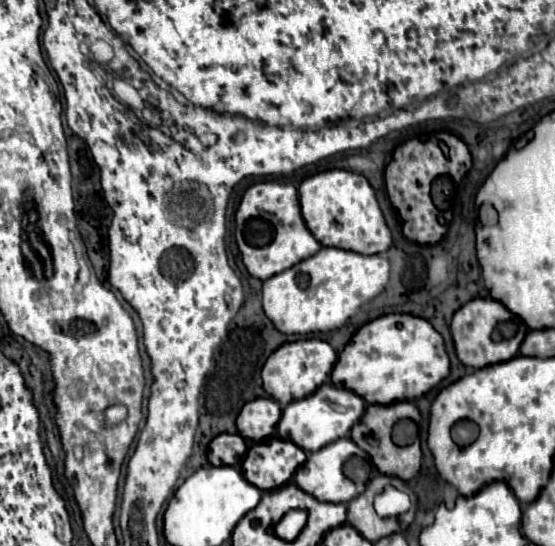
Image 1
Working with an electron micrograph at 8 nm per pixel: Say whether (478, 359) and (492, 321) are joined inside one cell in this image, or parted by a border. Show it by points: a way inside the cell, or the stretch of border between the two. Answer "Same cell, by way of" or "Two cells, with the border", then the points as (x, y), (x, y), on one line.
Same cell, by way of (476, 346)

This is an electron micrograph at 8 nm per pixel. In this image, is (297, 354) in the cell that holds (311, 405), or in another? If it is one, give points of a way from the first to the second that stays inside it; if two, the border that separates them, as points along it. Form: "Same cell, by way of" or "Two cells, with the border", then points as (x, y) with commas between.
Two cells, with the border (282, 408), (288, 406), (288, 404), (290, 404), (290, 402), (293, 402), (294, 400), (306, 398), (307, 395), (313, 394), (322, 384), (328, 382)

